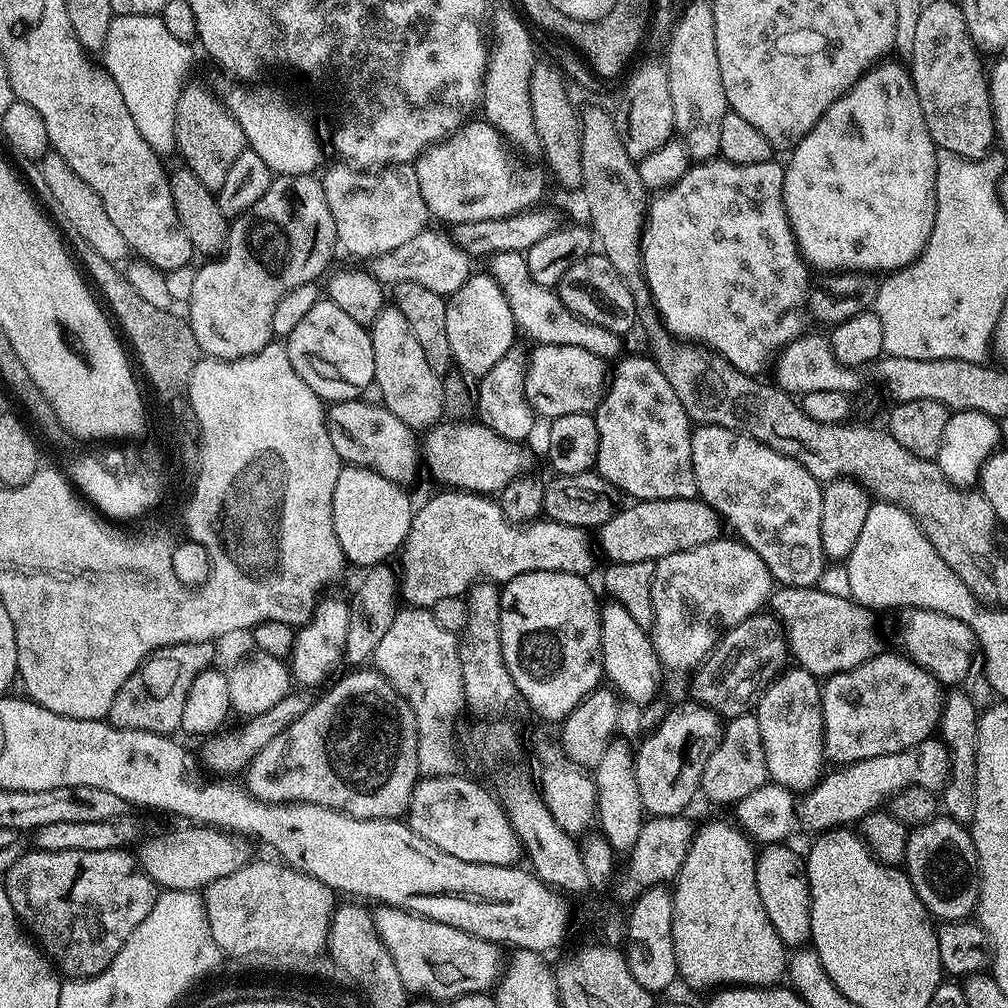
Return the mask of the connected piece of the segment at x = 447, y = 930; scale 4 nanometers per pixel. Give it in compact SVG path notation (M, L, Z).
M380 906L375 909L374 919L380 941L390 950L390 958L394 958L394 966L398 966L398 975L409 993L419 994L433 1001L451 1002L457 996L467 992L488 992L497 983L502 972L501 949L490 940L479 940L476 936L466 934L454 926L446 926L442 922L434 922L425 916L417 916L415 912L407 912L405 908Z

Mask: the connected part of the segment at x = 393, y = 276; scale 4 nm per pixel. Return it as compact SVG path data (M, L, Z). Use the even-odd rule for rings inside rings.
M425 230L414 234L410 242L402 242L398 250L390 250L381 256L374 256L370 261L373 278L385 286L398 282L418 282L418 286L426 286L426 290L434 290L434 294L449 297L468 281L470 275L470 258L449 235L442 236L433 230Z

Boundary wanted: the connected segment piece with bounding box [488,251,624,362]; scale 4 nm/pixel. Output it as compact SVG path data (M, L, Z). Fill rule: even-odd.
M502 251L496 252L495 255L489 257L488 274L499 284L499 288L503 294L506 295L506 302L509 303L510 312L514 314L517 327L524 331L534 340L537 345L550 344L560 346L581 346L582 349L590 351L590 354L595 354L602 357L605 362L612 362L619 359L624 350L623 335L618 332L606 329L604 326L598 326L597 323L586 323L580 316L576 316L571 310L562 302L559 293L551 288L540 286L538 282L530 275L529 264L527 257L516 251Z

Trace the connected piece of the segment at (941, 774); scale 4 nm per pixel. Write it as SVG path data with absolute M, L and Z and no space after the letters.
M929 738L910 746L906 750L898 750L898 754L882 754L878 758L855 760L852 764L837 767L821 776L812 791L805 793L800 804L800 816L813 828L813 833L827 832L830 828L855 825L866 814L877 811L880 804L891 801L893 796L903 788L922 786L926 790L940 794L948 784L948 773L952 771L952 757L947 744L940 738Z

